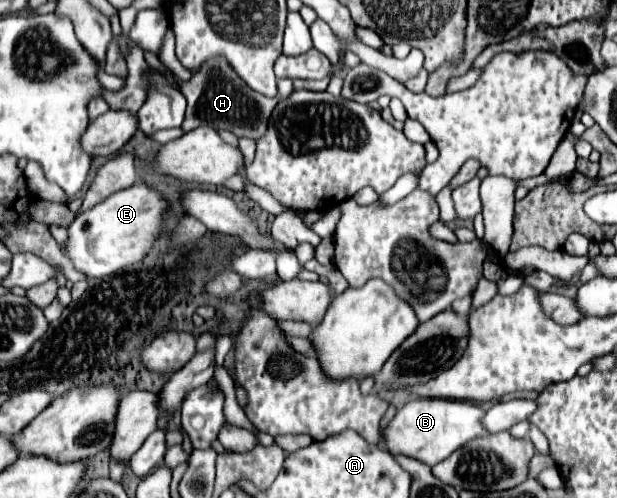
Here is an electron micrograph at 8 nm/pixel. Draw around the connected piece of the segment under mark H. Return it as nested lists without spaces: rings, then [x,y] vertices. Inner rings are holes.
[[[145,54],[145,60],[153,70],[159,70],[167,78],[173,78],[179,92],[187,98],[187,112],[181,124],[183,132],[189,132],[191,128],[199,126],[213,126],[229,130],[237,138],[251,138],[255,142],[265,134],[267,118],[271,118],[271,110],[275,108],[277,98],[267,98],[255,90],[249,90],[249,86],[239,76],[235,76],[231,66],[227,66],[227,60],[223,56],[209,58],[209,62],[203,62],[203,66],[197,72],[193,72],[187,82],[175,78],[175,74],[171,74],[171,70],[163,66],[159,54]],[[249,92],[251,92],[251,114],[249,114]]]

